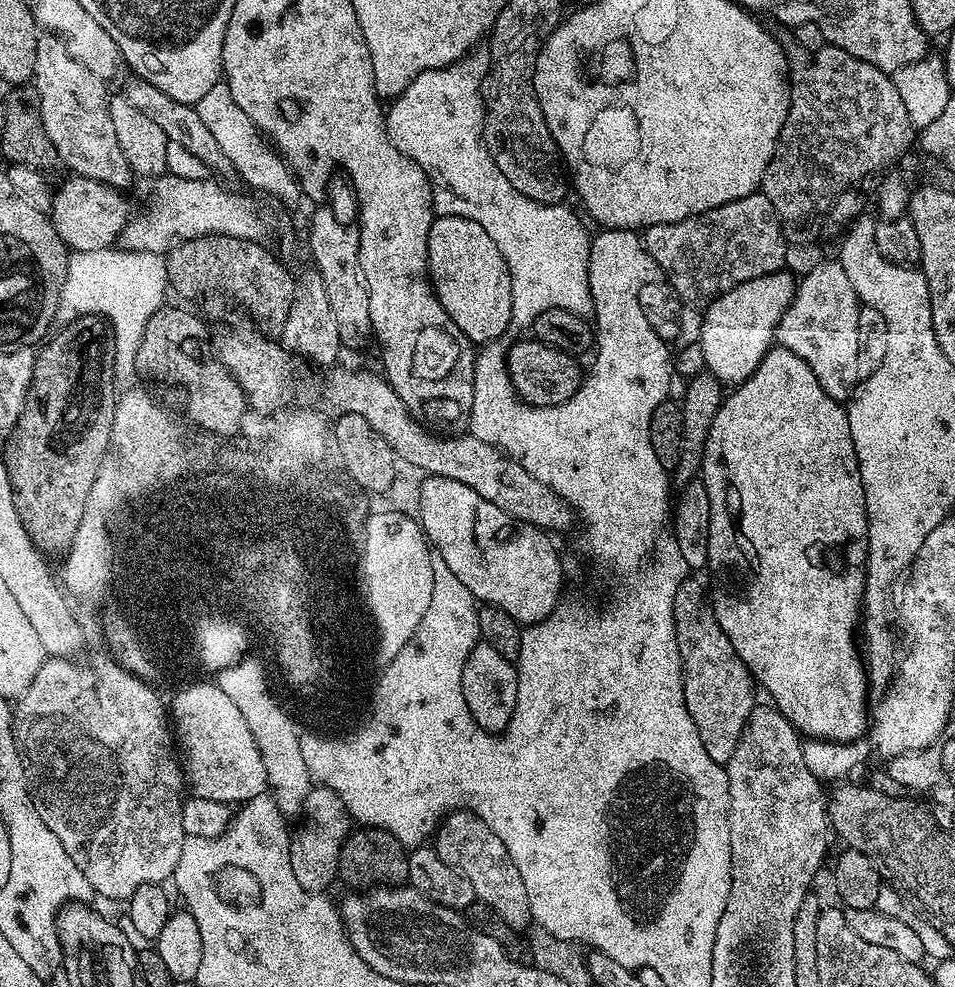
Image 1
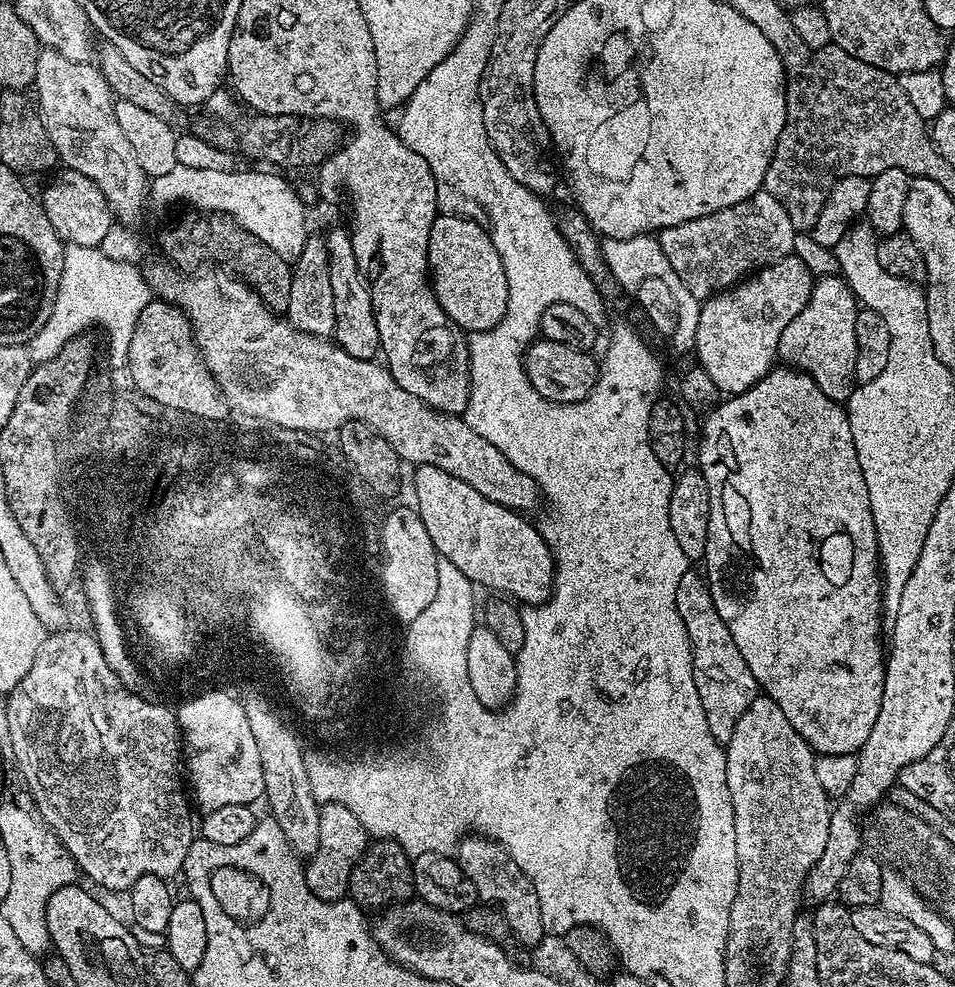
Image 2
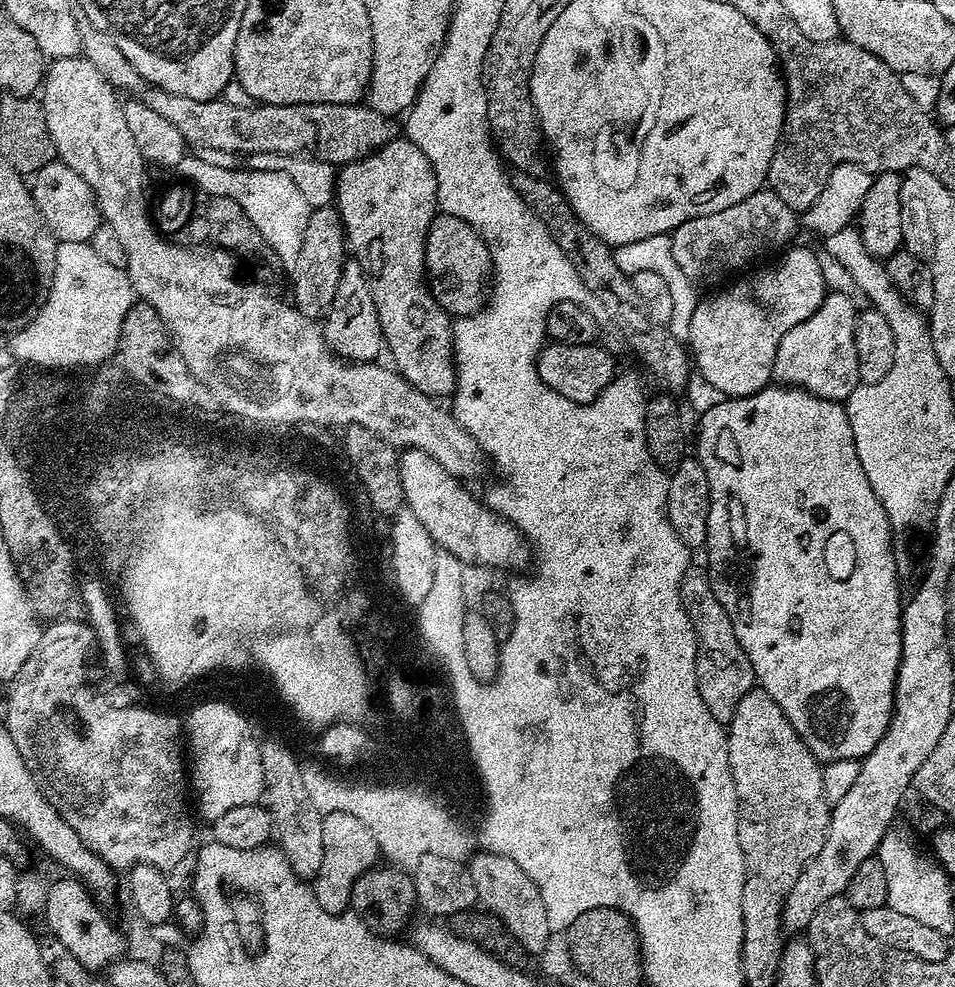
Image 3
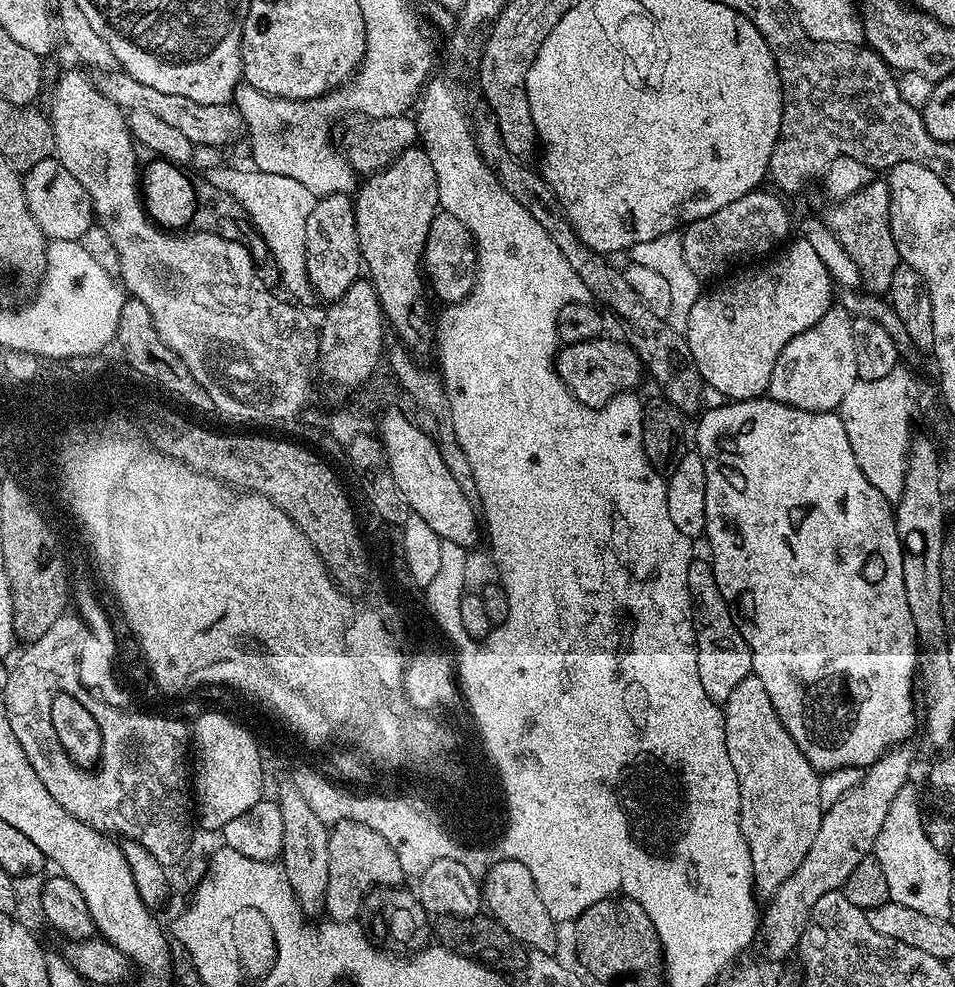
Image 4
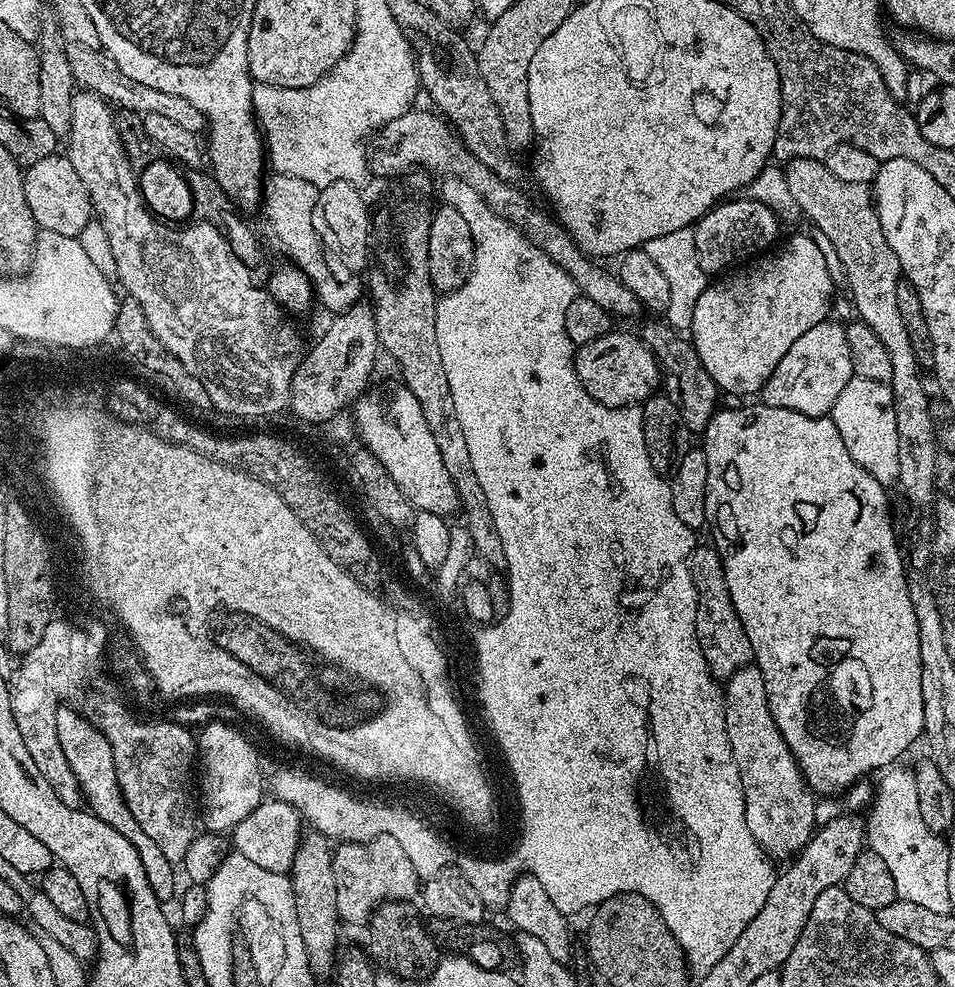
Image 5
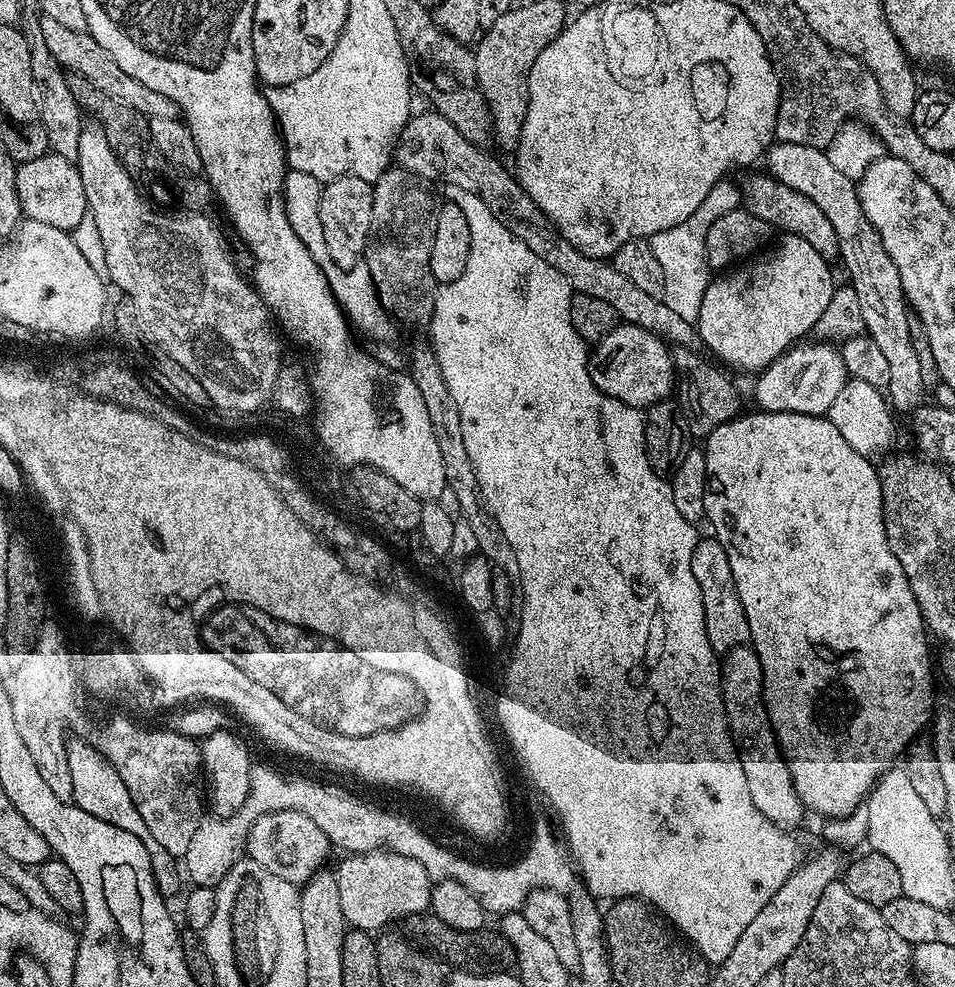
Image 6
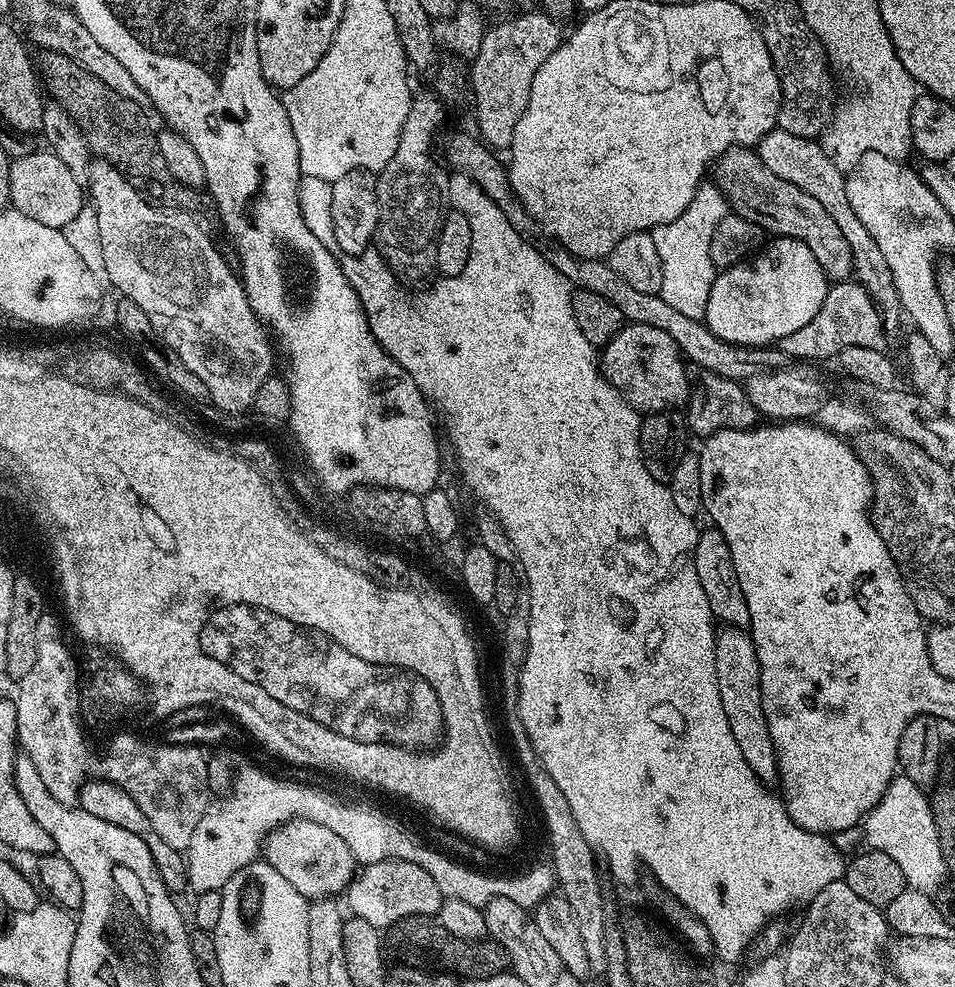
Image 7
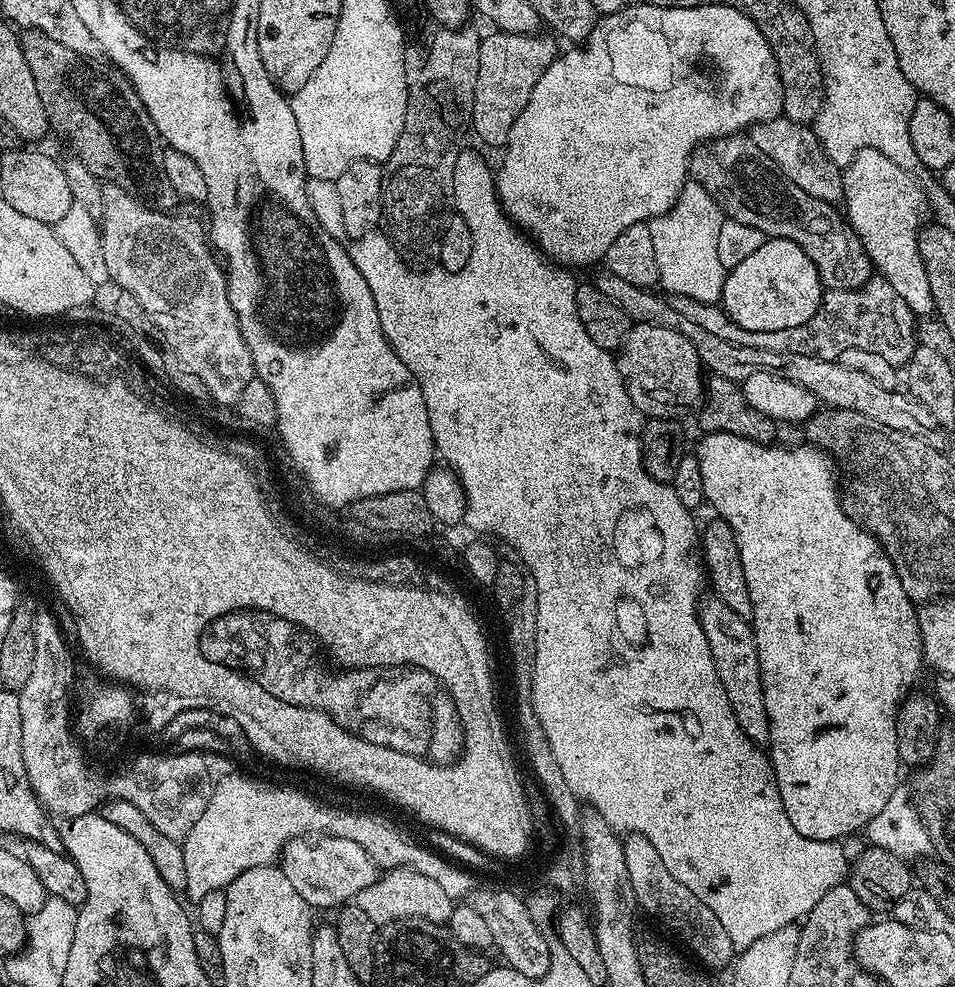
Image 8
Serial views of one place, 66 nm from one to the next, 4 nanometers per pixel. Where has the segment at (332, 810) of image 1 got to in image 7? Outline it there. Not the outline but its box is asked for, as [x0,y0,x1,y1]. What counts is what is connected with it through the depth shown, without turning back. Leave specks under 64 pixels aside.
[347,860,442,930]

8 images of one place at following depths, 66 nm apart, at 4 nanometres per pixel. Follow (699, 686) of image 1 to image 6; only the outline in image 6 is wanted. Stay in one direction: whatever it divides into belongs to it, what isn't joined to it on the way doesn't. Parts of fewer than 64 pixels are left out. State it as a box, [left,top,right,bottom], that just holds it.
[690,538,750,654]

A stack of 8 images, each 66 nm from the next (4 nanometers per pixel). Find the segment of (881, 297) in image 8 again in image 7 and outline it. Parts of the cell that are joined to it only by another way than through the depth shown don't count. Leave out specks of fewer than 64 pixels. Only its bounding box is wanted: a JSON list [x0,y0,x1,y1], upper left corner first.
[778,278,886,362]

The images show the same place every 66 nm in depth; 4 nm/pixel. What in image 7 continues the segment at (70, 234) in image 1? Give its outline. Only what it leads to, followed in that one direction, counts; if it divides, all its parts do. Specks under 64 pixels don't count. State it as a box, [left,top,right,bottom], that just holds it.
[8,150,86,230]

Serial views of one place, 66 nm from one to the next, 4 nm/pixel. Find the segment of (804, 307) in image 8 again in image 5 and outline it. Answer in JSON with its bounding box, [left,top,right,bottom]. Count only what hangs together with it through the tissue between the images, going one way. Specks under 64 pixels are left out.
[690,234,834,396]

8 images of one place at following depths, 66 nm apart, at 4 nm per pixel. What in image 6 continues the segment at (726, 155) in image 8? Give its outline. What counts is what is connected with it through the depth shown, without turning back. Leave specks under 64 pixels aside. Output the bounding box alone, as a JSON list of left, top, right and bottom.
[742,175,840,262]

